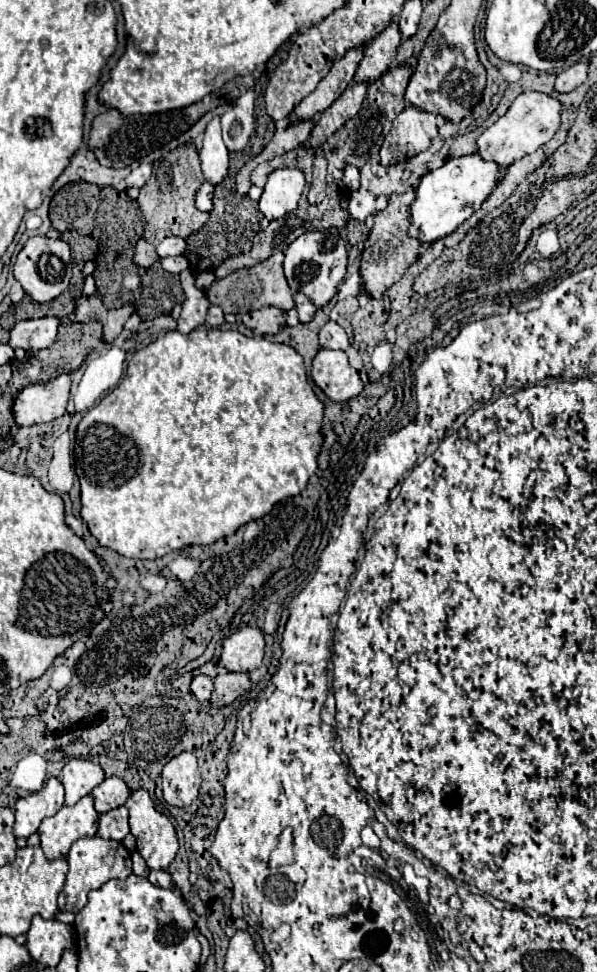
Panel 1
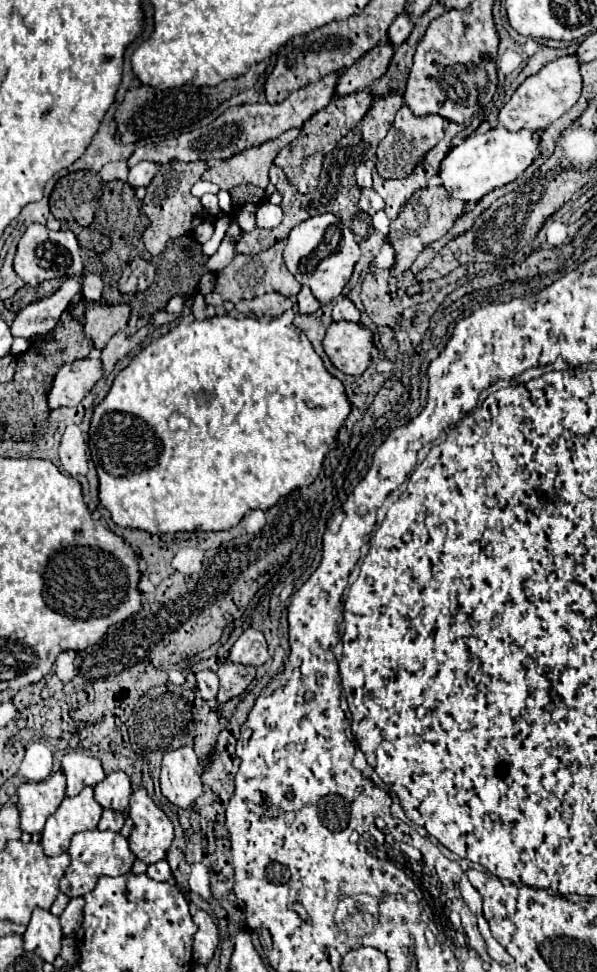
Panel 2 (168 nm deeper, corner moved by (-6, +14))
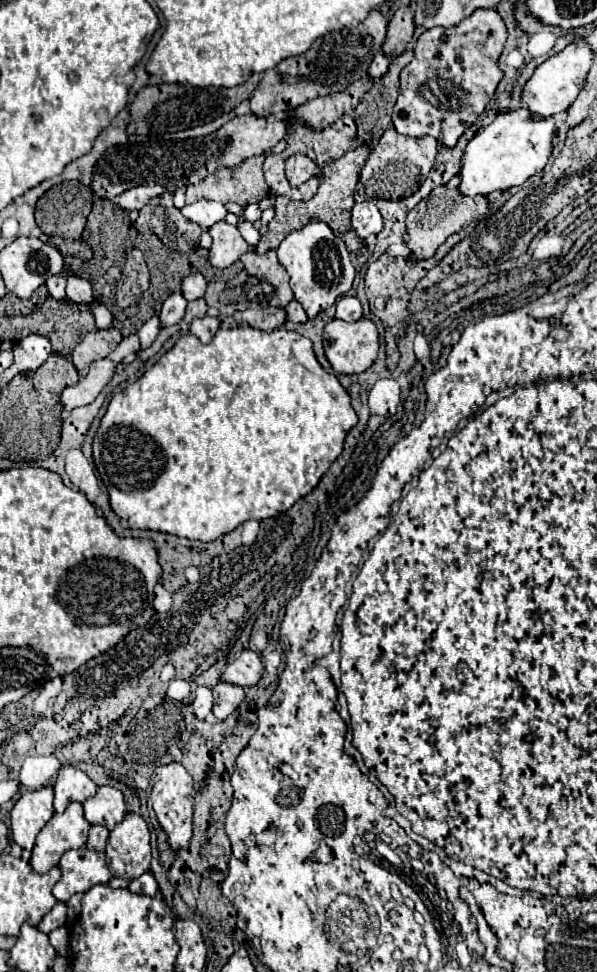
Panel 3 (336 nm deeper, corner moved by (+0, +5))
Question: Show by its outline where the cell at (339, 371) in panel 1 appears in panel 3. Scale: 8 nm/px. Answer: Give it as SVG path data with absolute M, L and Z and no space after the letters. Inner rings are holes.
M360 318L356 322L344 322L344 320L330 320L324 328L324 354L328 362L332 364L334 372L338 374L362 374L366 372L378 354L378 330L374 322L368 318Z

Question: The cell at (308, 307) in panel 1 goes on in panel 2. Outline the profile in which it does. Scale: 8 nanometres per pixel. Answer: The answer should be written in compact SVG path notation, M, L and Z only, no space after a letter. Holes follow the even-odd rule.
M302 287L298 293L298 311L300 313L314 313L316 309L320 309L320 303L314 299L312 291L308 287Z

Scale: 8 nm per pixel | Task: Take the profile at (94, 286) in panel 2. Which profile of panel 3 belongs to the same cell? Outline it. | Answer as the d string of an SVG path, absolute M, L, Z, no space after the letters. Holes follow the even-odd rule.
M90 302L88 306L90 306L90 312L92 312L98 328L110 328L112 326L112 314L110 314L110 310L104 304Z

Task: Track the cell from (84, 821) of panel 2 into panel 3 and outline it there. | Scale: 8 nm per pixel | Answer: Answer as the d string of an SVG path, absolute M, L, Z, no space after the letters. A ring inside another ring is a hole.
M80 802L68 804L62 814L54 814L50 822L40 830L36 846L32 850L30 864L36 872L46 874L60 862L60 856L70 848L82 848L86 844L90 822L84 818Z

